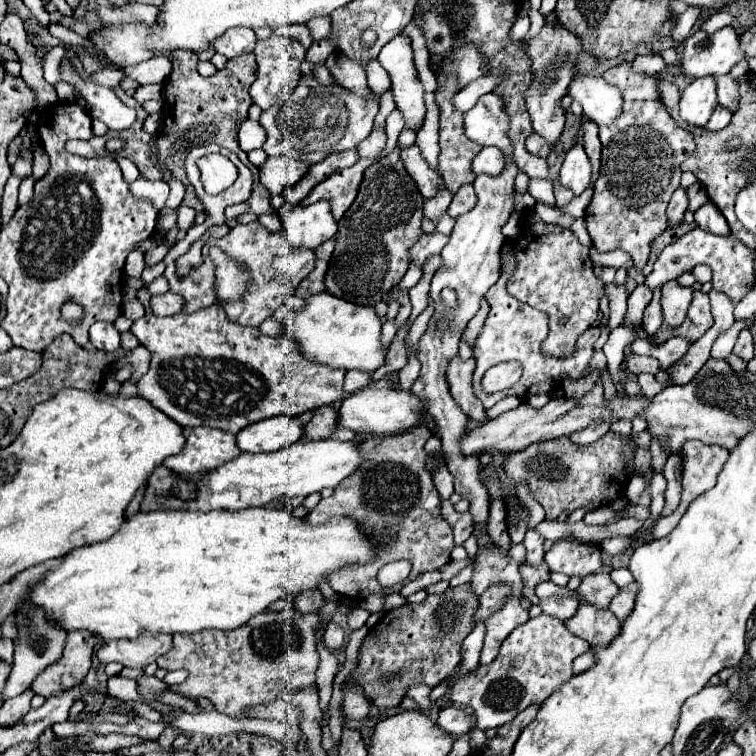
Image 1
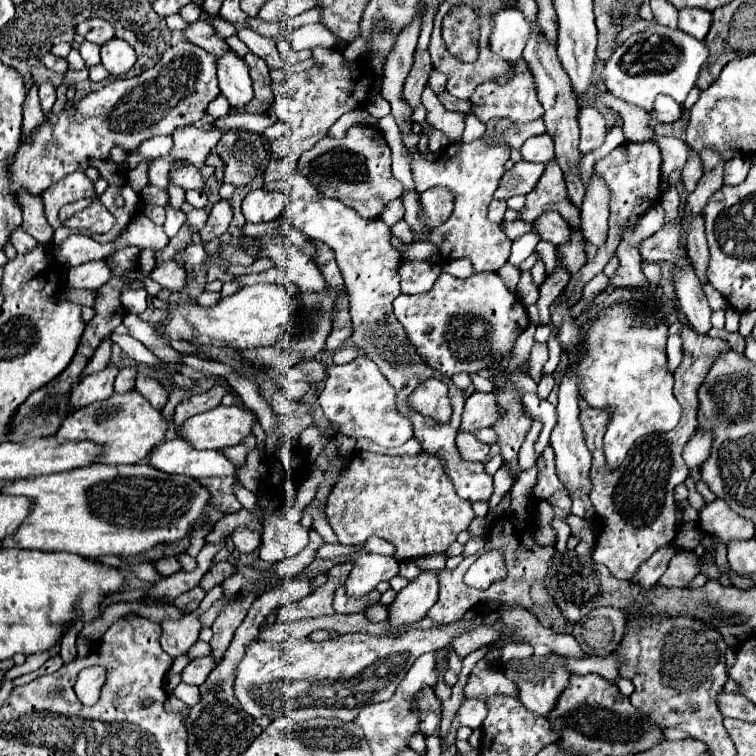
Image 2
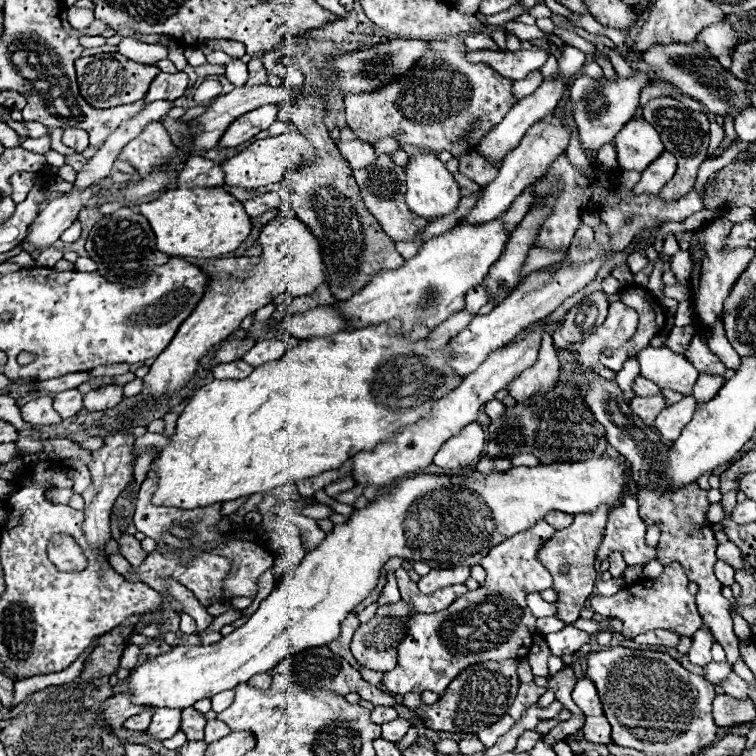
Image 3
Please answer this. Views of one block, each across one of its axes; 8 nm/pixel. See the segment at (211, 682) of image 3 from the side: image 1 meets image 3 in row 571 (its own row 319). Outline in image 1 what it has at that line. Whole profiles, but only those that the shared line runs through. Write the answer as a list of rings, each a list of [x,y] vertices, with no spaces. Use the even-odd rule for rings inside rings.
[[[328,292],[310,296],[304,310],[294,312],[288,320],[288,332],[298,342],[300,352],[306,360],[340,368],[340,370],[360,370],[374,372],[386,364],[386,348],[382,344],[382,322],[372,306],[350,304]]]

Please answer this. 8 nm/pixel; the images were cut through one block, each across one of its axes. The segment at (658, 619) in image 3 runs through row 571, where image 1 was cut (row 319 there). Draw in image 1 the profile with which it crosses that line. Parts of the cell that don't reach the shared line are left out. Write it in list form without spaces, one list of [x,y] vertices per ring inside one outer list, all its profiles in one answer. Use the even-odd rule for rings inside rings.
[[[670,280],[662,286],[662,316],[664,324],[678,326],[684,322],[688,306],[692,302],[692,288],[680,286],[676,280]]]

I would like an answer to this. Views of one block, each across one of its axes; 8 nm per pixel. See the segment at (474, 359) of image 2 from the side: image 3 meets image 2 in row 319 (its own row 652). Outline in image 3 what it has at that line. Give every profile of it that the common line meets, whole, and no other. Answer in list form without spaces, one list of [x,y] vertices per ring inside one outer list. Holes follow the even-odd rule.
[[[544,520],[526,532],[506,538],[494,546],[480,566],[486,570],[486,582],[478,590],[456,598],[446,610],[436,614],[414,614],[408,622],[406,638],[398,644],[398,666],[384,672],[384,686],[394,694],[432,690],[444,694],[448,684],[470,664],[484,660],[524,658],[530,652],[536,632],[536,618],[526,606],[526,596],[552,586],[550,574],[536,560],[538,548],[554,534]]]

